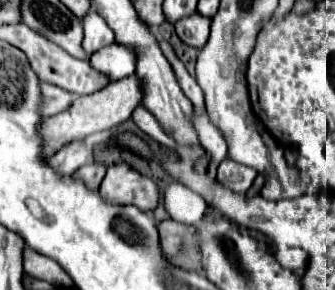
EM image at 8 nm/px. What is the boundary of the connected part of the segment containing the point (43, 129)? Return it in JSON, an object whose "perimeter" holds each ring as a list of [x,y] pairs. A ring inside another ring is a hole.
{"perimeter":[[[131,74],[123,80],[111,82],[109,86],[105,86],[101,92],[89,94],[89,96],[79,96],[73,100],[73,104],[55,116],[43,118],[41,124],[37,126],[37,132],[41,134],[43,146],[41,146],[41,156],[51,158],[57,150],[61,150],[65,144],[71,142],[79,142],[85,140],[87,136],[95,134],[95,132],[103,132],[103,130],[113,130],[117,124],[127,122],[133,114],[133,110],[141,104],[143,100],[143,88],[141,88],[141,80],[139,76]]]}

